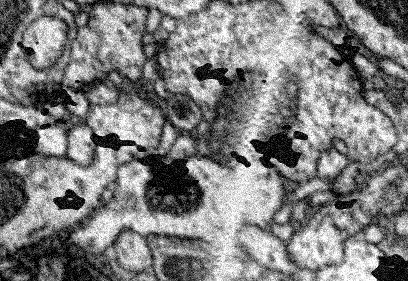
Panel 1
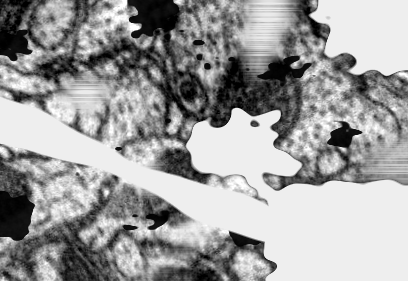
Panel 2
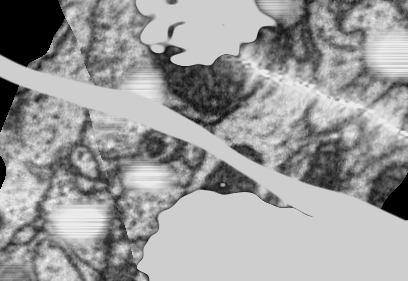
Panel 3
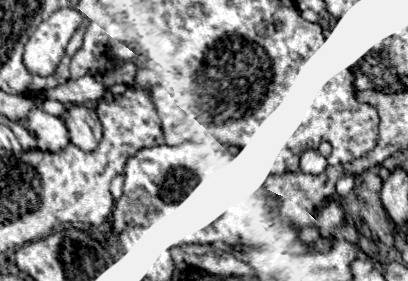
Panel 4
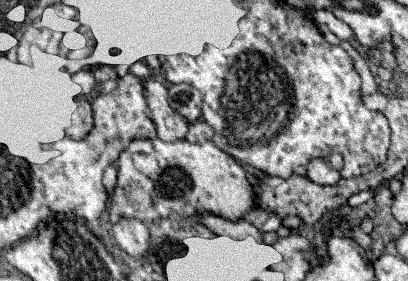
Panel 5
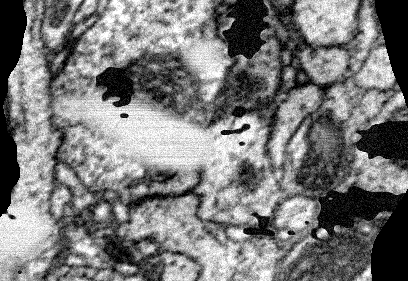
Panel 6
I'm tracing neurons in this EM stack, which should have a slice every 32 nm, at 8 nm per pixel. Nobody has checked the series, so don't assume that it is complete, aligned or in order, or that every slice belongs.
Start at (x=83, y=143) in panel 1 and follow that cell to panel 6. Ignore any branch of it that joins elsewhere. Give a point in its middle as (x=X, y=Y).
(x=179, y=272)

